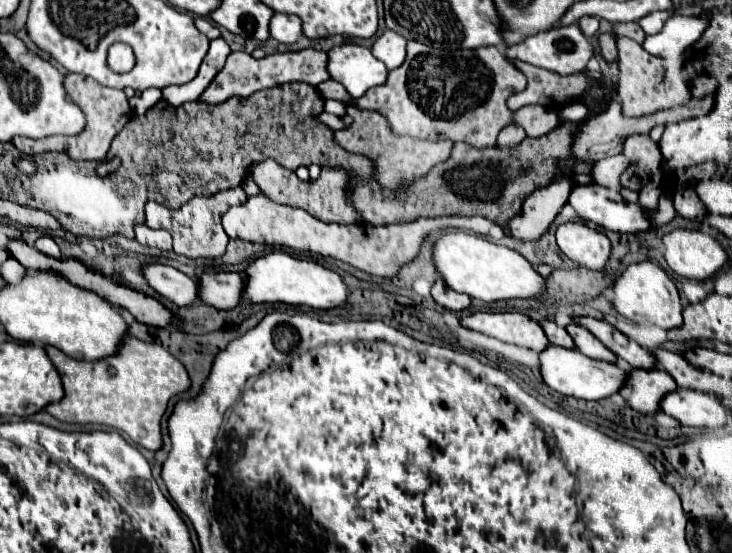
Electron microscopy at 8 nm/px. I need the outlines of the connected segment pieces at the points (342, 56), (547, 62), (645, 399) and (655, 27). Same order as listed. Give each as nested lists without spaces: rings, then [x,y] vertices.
[[[339,45],[329,51],[329,71],[335,81],[341,81],[351,97],[361,97],[367,89],[387,81],[387,67],[371,49],[361,45]]]
[[[577,23],[541,31],[541,33],[533,35],[533,37],[529,37],[527,41],[521,41],[519,45],[511,45],[511,47],[505,49],[505,57],[509,57],[509,59],[527,61],[527,63],[531,63],[535,67],[557,71],[559,75],[573,75],[573,73],[583,71],[593,55],[595,55],[595,47],[583,35],[583,31],[579,29]]]
[[[655,367],[655,369],[631,369],[621,387],[621,397],[629,401],[629,405],[639,413],[655,413],[659,411],[659,399],[677,389],[675,379]]]
[[[661,11],[661,13],[651,13],[651,15],[645,15],[641,21],[639,21],[639,25],[641,25],[641,29],[647,33],[647,35],[655,35],[655,33],[659,33],[661,29],[663,29],[663,25],[665,25],[665,21],[671,17],[671,13],[669,11]]]

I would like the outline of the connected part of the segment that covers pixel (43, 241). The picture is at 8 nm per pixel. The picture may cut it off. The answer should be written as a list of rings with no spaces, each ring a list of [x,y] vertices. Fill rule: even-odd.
[[[39,237],[37,239],[37,243],[35,243],[35,247],[41,251],[41,253],[45,253],[45,255],[49,255],[49,257],[55,257],[55,259],[61,259],[61,253],[59,253],[59,247],[57,247],[57,243],[51,239],[51,237]]]

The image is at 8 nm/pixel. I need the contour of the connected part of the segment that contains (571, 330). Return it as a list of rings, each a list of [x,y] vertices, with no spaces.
[[[575,323],[567,325],[567,333],[573,337],[575,349],[579,349],[583,355],[587,355],[591,359],[601,359],[601,361],[607,361],[607,363],[617,363],[617,355],[613,351],[609,351],[599,339],[595,339],[581,325],[575,325]]]

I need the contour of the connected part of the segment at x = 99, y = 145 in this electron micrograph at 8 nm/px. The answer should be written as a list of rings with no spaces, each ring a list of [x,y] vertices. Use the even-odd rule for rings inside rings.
[[[69,73],[65,77],[65,87],[67,87],[67,93],[79,103],[79,107],[83,107],[83,111],[87,115],[87,127],[75,137],[61,137],[61,135],[45,137],[45,139],[15,137],[11,143],[25,155],[37,155],[37,153],[45,153],[45,151],[59,151],[59,153],[67,153],[75,161],[83,161],[83,159],[101,161],[107,155],[113,137],[133,117],[133,111],[129,109],[127,97],[125,97],[125,93],[121,89],[101,87],[95,79],[91,79],[87,75],[81,75],[81,73]]]

